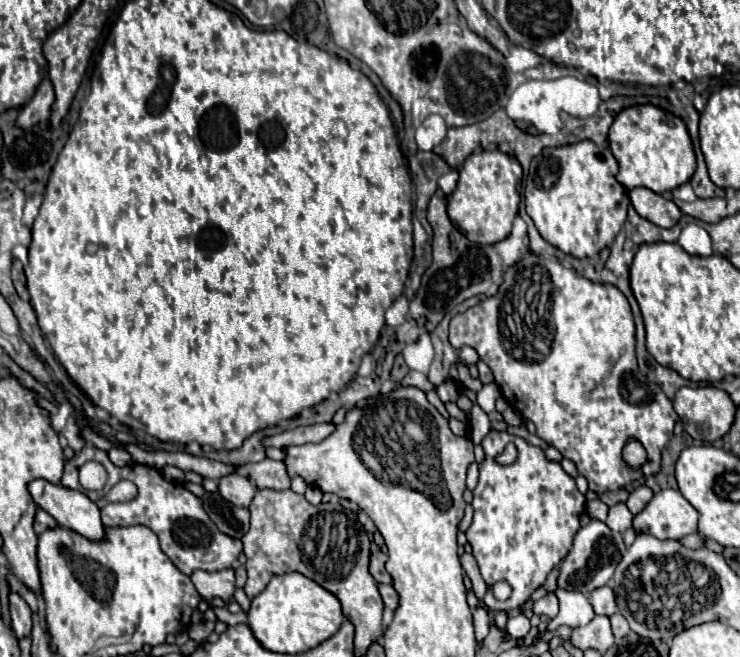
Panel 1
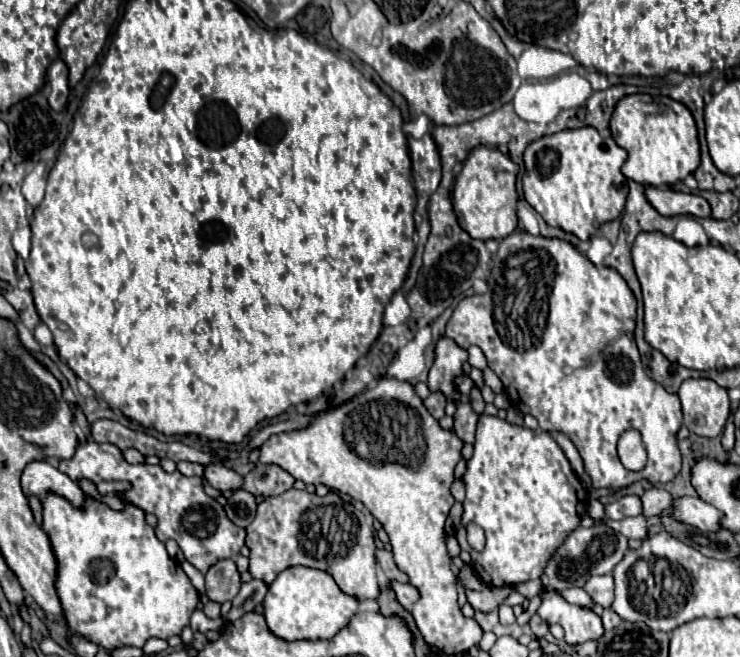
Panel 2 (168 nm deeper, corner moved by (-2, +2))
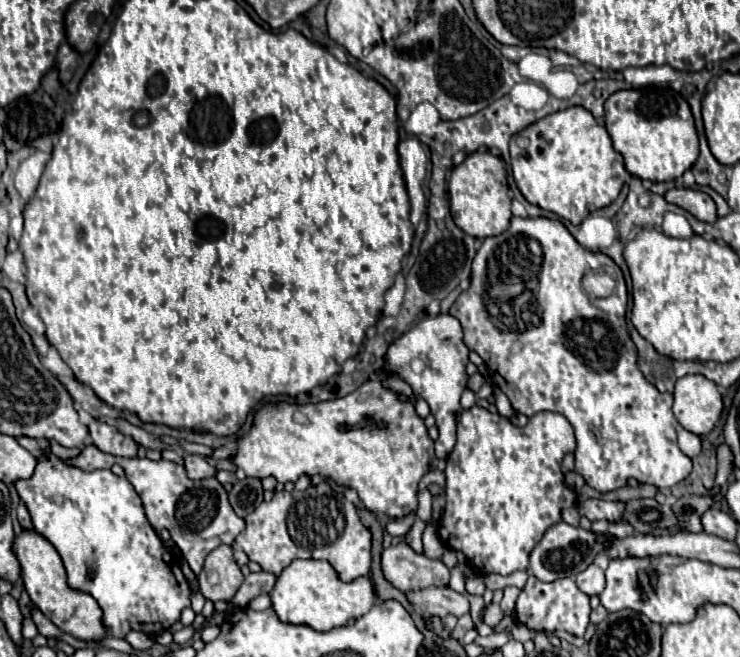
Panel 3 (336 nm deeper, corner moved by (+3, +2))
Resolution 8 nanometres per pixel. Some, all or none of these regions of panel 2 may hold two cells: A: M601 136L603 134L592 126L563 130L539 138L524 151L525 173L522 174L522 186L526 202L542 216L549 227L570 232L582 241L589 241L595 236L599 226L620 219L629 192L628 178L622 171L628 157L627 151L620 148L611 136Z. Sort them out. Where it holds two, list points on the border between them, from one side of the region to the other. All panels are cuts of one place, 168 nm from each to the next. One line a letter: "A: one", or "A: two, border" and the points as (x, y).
A: one

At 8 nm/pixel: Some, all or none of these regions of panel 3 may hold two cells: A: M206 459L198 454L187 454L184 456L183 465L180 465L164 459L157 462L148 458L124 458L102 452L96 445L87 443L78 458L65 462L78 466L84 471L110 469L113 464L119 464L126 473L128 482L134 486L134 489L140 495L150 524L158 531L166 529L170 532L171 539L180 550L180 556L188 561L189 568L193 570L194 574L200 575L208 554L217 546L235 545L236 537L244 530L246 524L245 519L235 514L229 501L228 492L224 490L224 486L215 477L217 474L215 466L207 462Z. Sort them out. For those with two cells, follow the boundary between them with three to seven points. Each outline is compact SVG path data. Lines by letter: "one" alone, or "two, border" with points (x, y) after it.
A: two, border (183, 465), (183, 470), (192, 479), (214, 476)

